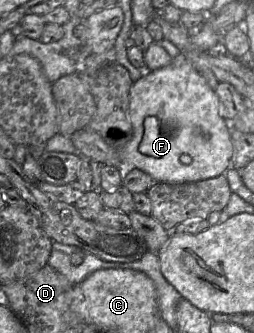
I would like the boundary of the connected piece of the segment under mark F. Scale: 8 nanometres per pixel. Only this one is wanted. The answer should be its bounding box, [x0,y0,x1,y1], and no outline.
[70,53,231,183]

